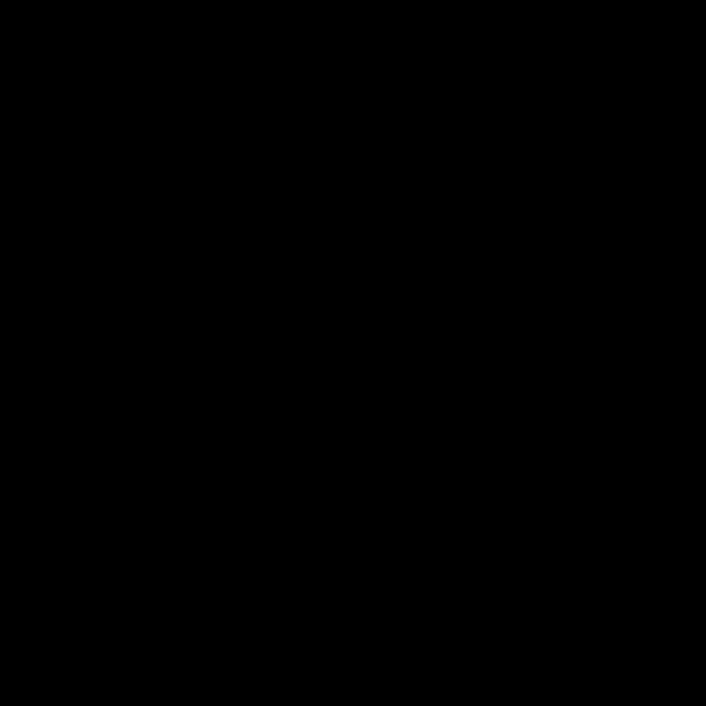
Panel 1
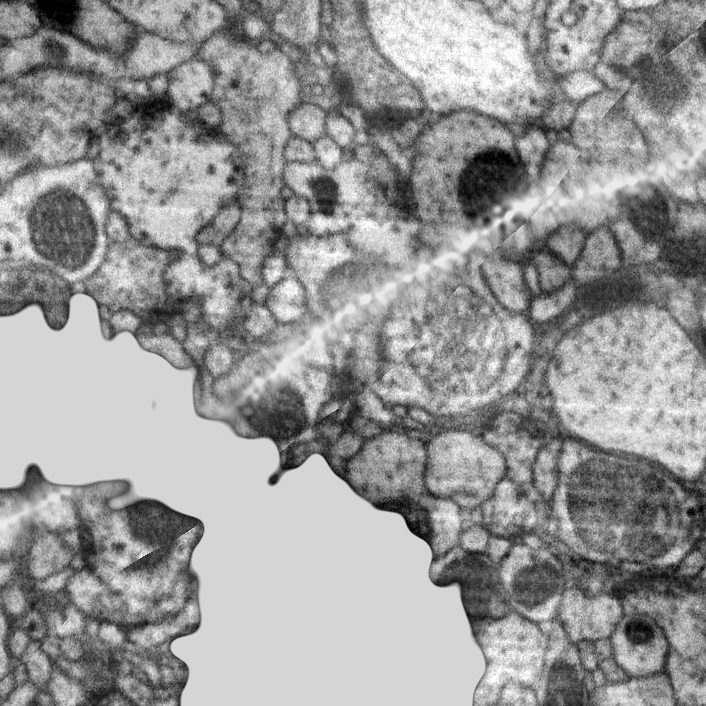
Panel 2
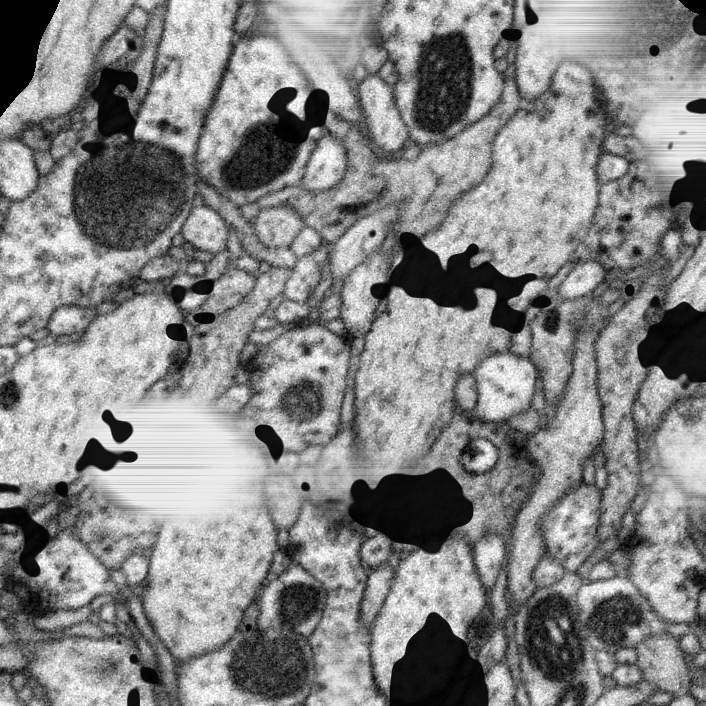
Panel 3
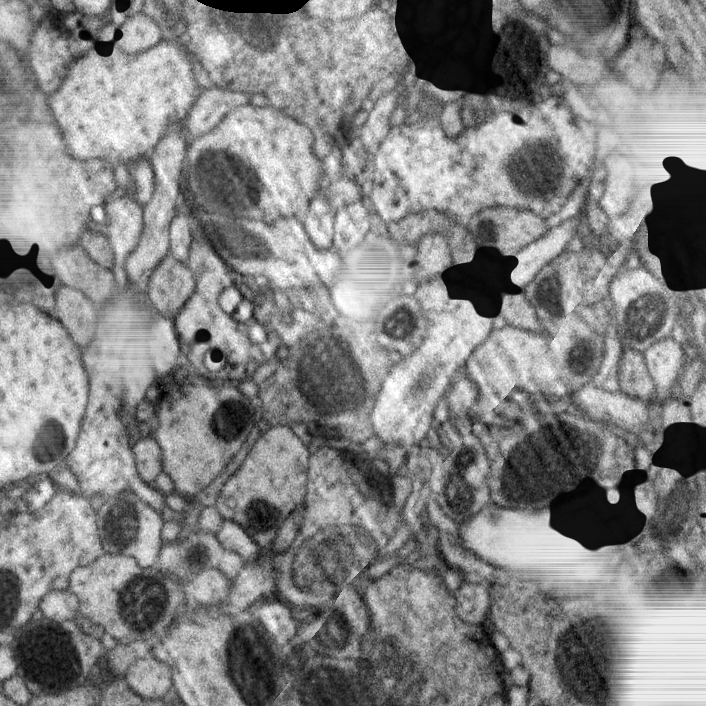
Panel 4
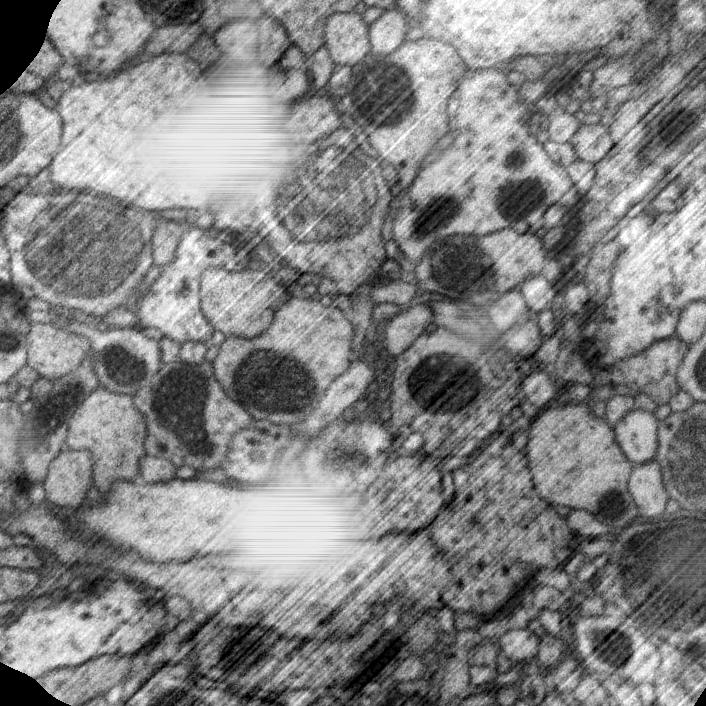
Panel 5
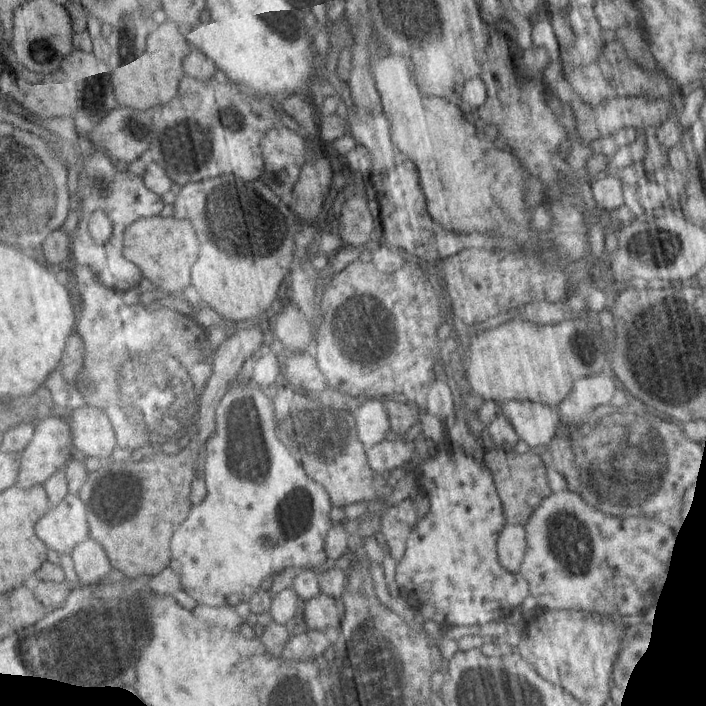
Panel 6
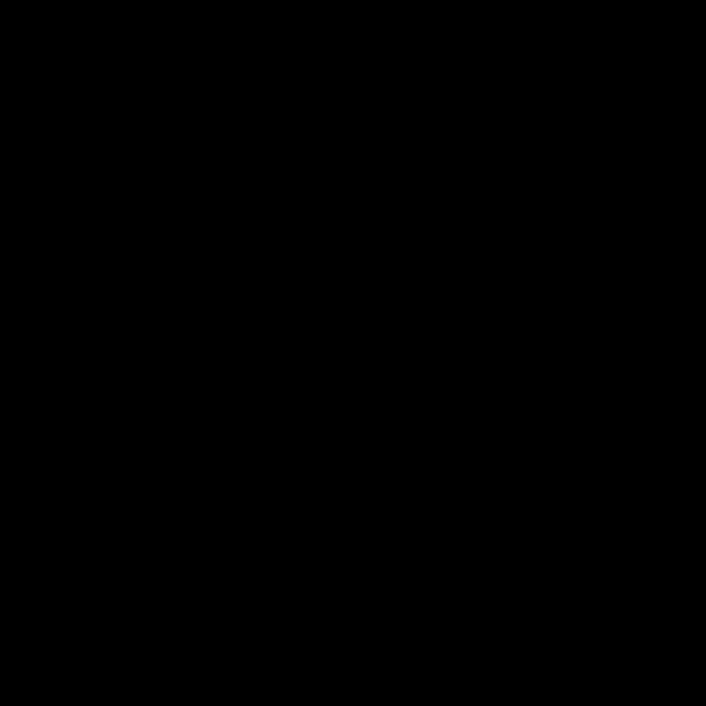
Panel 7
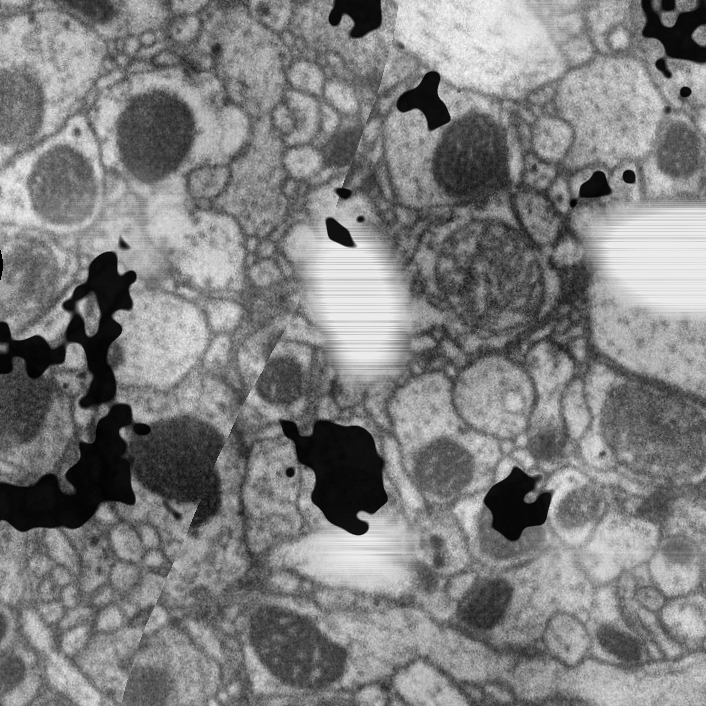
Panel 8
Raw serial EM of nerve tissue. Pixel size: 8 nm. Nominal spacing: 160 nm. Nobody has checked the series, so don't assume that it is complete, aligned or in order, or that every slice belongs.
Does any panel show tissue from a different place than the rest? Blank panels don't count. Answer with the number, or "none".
3

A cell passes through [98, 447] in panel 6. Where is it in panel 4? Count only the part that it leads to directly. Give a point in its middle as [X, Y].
[172, 283]

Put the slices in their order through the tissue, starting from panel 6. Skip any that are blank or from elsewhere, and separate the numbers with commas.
6, 5, 2, 8, 4

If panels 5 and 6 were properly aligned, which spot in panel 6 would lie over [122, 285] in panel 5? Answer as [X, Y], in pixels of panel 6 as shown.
[58, 181]

